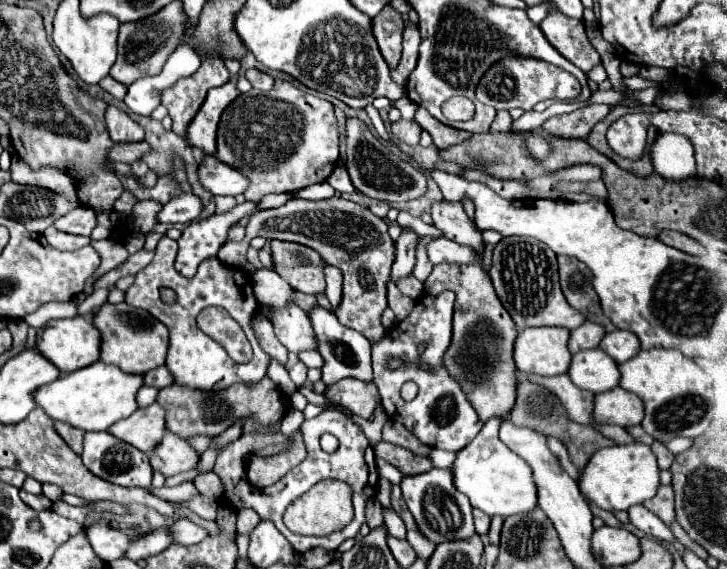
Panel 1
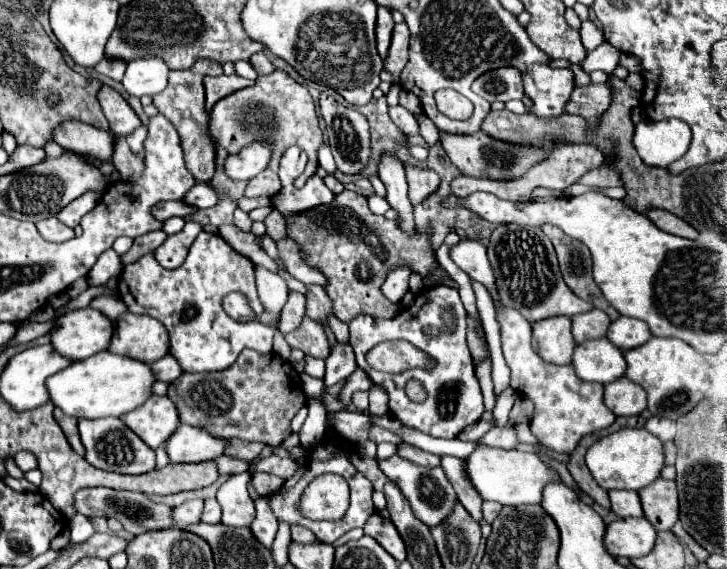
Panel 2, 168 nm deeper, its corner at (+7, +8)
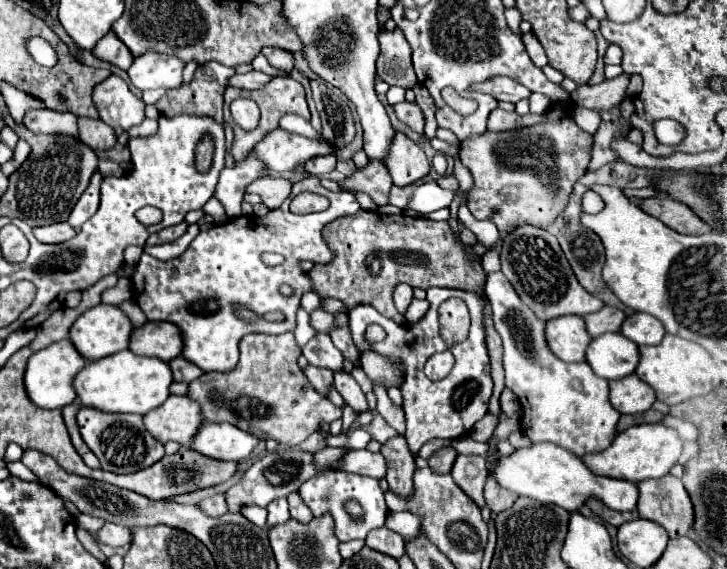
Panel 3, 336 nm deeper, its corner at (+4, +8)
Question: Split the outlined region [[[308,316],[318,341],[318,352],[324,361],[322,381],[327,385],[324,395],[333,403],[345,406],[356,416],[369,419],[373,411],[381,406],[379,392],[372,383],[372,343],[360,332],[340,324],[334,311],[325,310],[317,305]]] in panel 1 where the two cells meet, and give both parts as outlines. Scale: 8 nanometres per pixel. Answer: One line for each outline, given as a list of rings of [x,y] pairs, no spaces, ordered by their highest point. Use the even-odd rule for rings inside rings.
[[[317,305],[308,314],[318,341],[318,352],[321,354],[324,366],[322,368],[322,381],[332,386],[344,378],[353,378],[363,382],[373,381],[371,346],[368,338],[360,332],[346,328],[339,323],[334,311],[325,310]]]
[[[344,378],[332,386],[328,386],[325,396],[339,406],[345,406],[356,416],[369,419],[378,407],[381,399],[377,387],[370,382],[353,378]]]

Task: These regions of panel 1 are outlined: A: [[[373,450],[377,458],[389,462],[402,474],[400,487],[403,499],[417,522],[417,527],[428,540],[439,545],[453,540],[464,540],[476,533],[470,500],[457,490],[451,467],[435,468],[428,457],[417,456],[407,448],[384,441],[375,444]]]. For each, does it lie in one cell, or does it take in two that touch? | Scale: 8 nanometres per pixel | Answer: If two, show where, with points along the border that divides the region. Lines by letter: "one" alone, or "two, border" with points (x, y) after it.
A: two, border (433, 468), (421, 473), (403, 476)

